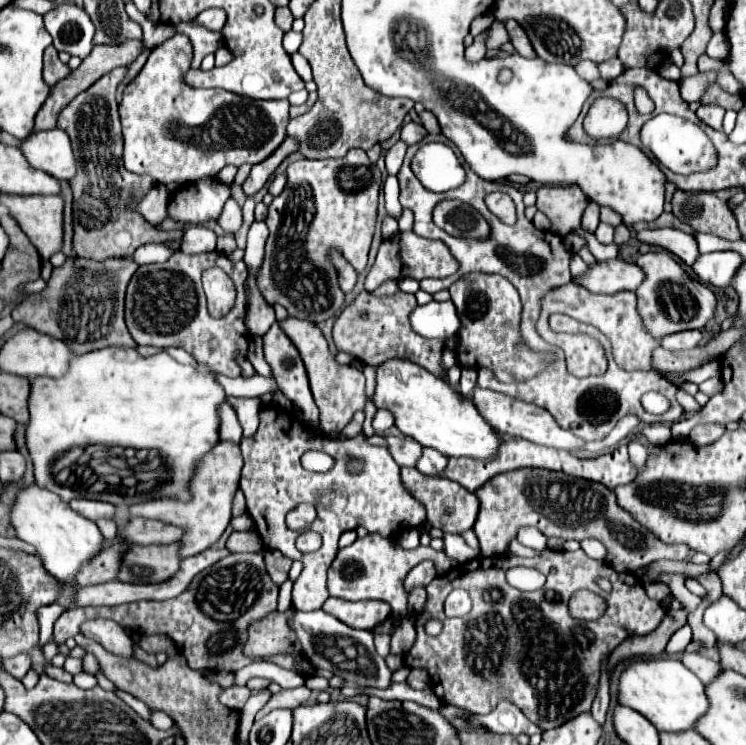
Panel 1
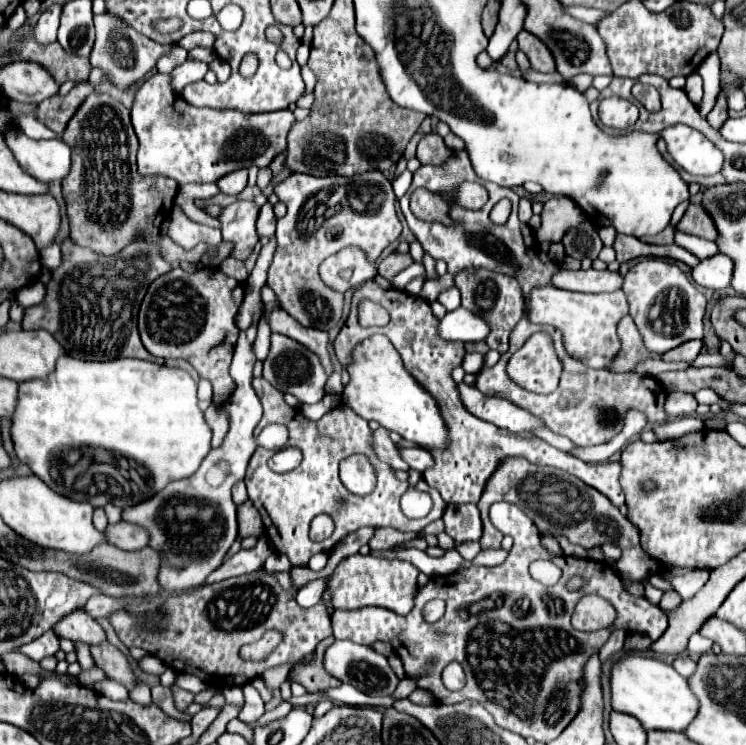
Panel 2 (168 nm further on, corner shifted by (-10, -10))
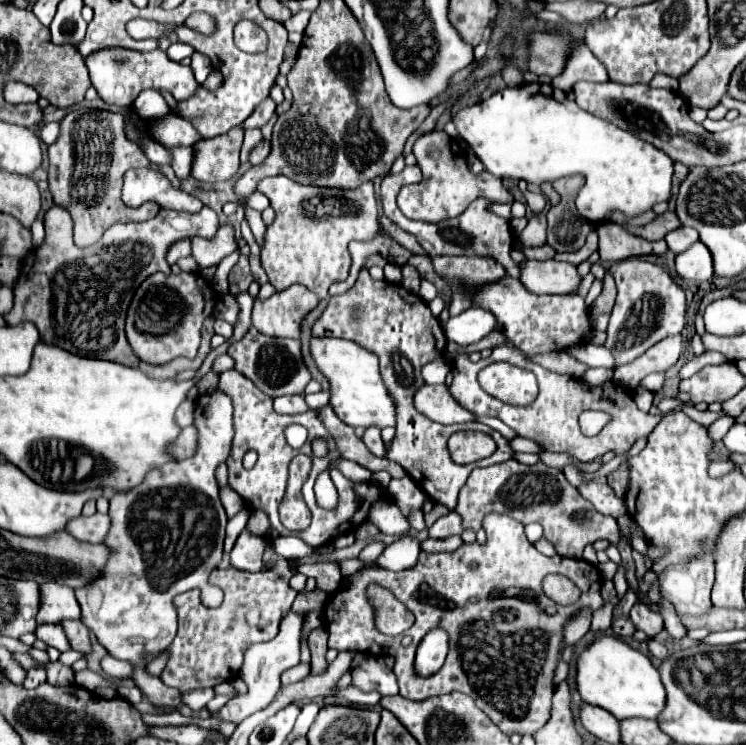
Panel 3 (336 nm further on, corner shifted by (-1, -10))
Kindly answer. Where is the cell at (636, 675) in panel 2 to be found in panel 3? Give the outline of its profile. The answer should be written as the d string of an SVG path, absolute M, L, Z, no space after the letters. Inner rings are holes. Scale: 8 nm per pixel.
M613 635L597 637L579 657L577 657L577 691L585 703L599 705L607 709L617 719L643 717L657 719L659 711L665 707L665 687L659 679L657 669L651 665L649 657L633 649L625 641Z

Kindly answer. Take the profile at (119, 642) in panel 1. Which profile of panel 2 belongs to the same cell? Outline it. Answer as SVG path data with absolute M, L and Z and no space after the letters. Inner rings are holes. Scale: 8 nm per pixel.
M84 609L74 611L72 615L68 615L68 619L62 619L60 623L56 623L54 631L64 637L70 639L74 643L86 643L86 645L100 645L106 641L106 633L104 629L90 617L84 613Z

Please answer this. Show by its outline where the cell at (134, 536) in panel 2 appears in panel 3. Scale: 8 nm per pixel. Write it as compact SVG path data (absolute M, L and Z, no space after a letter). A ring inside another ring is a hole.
M95 513L91 517L75 517L67 523L65 531L71 533L75 539L79 541L87 541L87 543L101 543L103 537L107 535L109 531L109 515L101 515L101 513Z

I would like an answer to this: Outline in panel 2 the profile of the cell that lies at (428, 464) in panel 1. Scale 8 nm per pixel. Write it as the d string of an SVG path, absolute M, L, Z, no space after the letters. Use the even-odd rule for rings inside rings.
M412 447L412 449L400 449L400 453L404 455L406 463L416 469L418 473L424 473L426 469L434 467L434 457L430 451L422 449L422 447Z

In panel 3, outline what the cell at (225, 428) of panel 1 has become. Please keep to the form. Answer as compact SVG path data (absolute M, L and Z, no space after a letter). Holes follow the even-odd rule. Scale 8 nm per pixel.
M187 427L179 433L179 437L167 447L167 453L173 459L185 459L195 453L195 443L197 443L197 431L195 427Z

